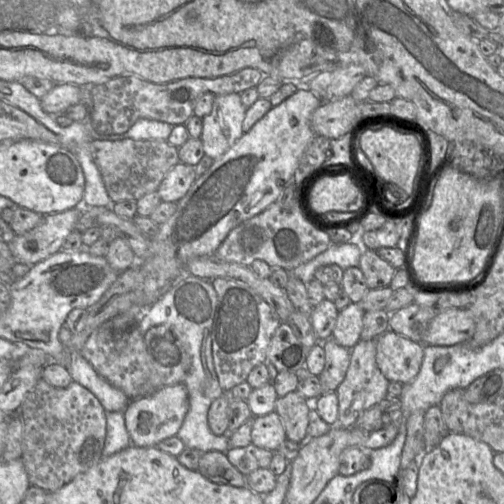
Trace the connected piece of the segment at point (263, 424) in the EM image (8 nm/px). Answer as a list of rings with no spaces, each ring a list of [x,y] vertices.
[[[275,411],[254,418],[251,430],[254,446],[275,452],[286,439],[283,423]]]

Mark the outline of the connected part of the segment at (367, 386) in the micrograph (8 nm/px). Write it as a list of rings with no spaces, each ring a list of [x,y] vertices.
[[[359,340],[350,350],[350,364],[345,378],[336,390],[338,398],[338,424],[343,428],[355,425],[362,413],[376,406],[386,395],[389,381],[381,373],[376,363],[375,340]]]

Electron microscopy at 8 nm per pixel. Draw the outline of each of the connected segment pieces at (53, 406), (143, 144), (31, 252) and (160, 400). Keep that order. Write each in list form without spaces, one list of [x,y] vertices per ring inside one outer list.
[[[41,378],[26,395],[19,414],[23,421],[21,459],[31,486],[56,492],[102,459],[106,412],[82,385],[73,381],[66,388],[56,388]]]
[[[92,140],[88,146],[113,204],[137,201],[156,191],[166,174],[180,162],[178,148],[167,140]]]
[[[84,207],[72,208],[63,212],[46,215],[41,222],[24,235],[15,235],[8,244],[16,263],[33,266],[51,255],[61,251],[66,238],[74,231],[77,221],[80,219]]]
[[[183,383],[167,386],[152,395],[131,400],[124,410],[124,419],[132,446],[139,448],[155,447],[161,441],[176,436],[188,410],[188,392]]]

